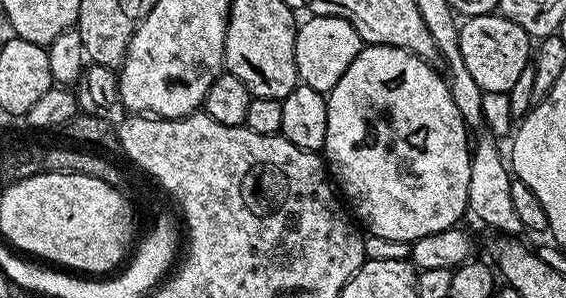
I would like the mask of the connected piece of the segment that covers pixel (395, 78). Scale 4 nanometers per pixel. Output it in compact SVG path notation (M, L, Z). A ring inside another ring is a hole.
M366 45L359 52L359 56L355 56L351 68L347 68L347 72L343 72L343 80L339 80L339 84L335 84L335 88L327 95L329 104L327 108L327 140L323 151L327 169L335 179L344 201L348 203L351 210L351 205L353 205L352 213L355 215L356 221L362 227L369 226L370 232L373 233L372 237L383 242L399 240L412 244L423 236L454 229L460 223L457 221L463 216L466 217L467 214L468 181L471 173L471 138L467 136L469 134L465 122L461 119L460 112L452 99L448 81L444 77L440 78L433 69L434 67L430 63L403 48Z

